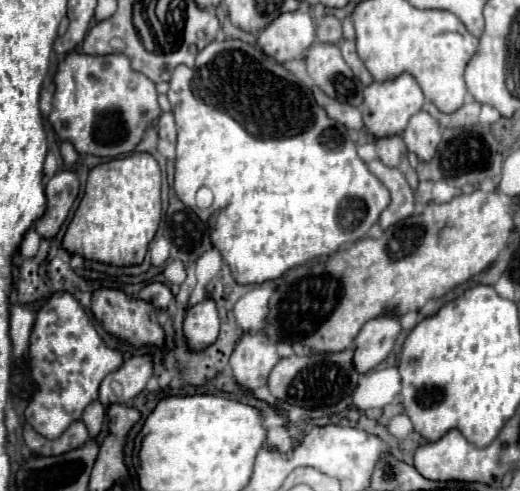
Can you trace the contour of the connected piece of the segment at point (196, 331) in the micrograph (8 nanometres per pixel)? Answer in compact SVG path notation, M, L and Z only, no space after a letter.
M206 296L202 302L186 310L184 334L192 350L202 350L214 344L218 338L218 326L220 326L218 310L210 296Z

